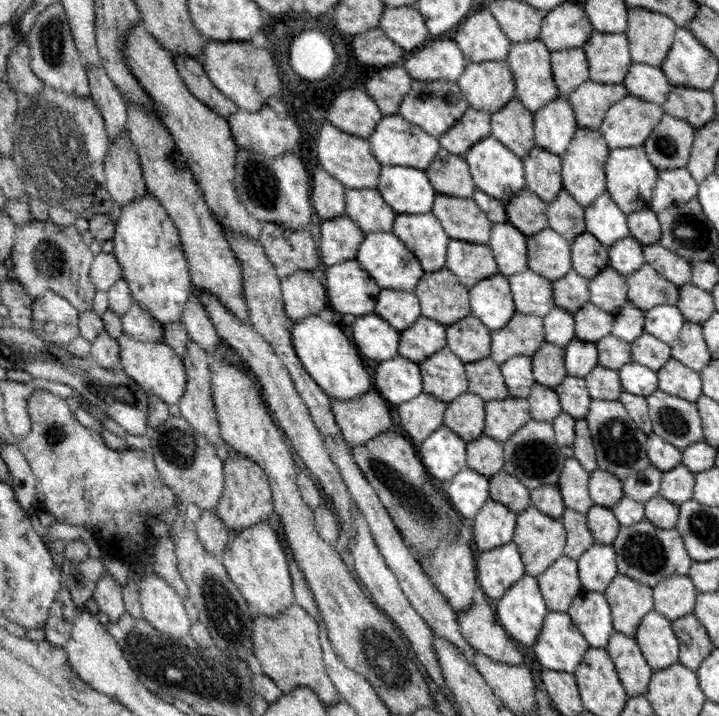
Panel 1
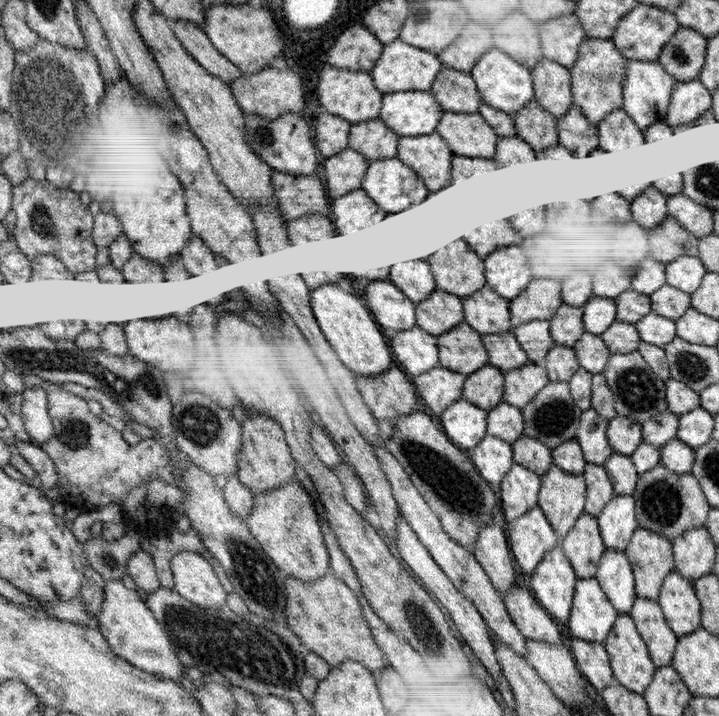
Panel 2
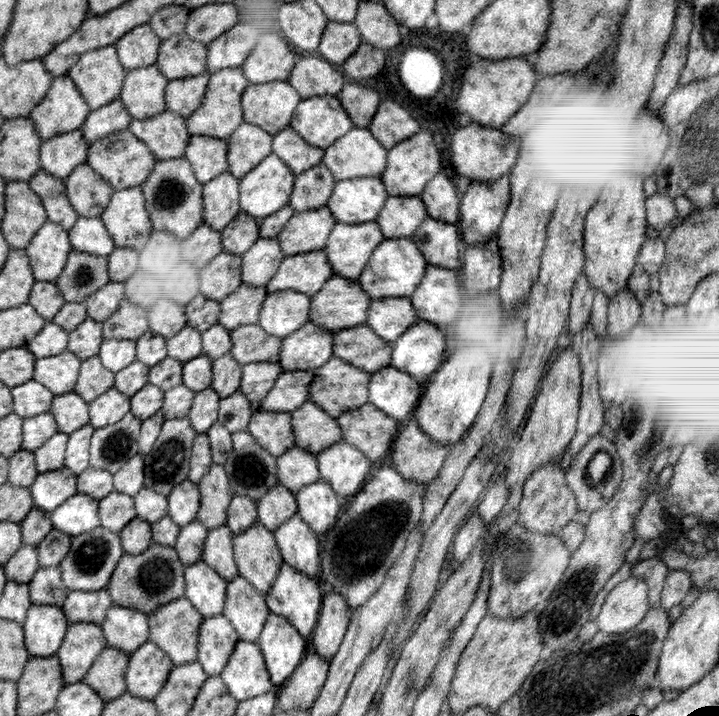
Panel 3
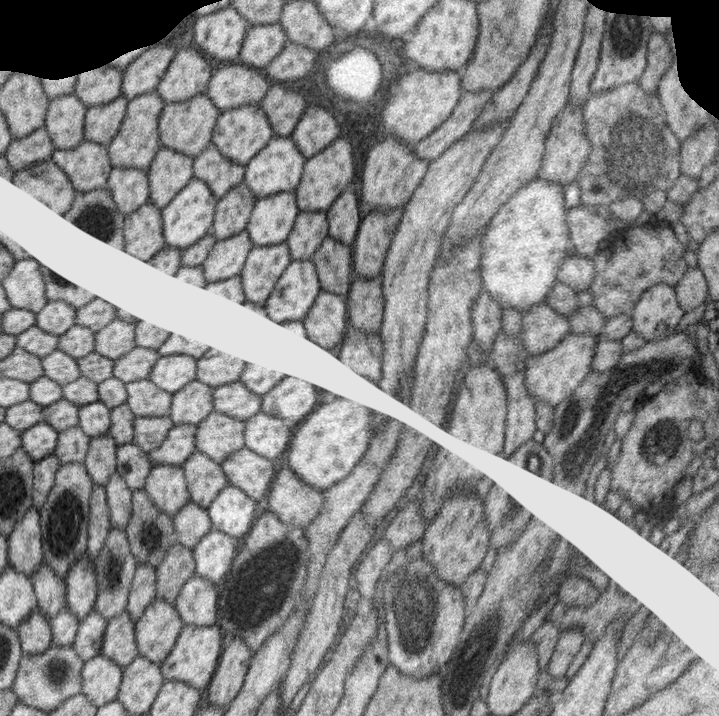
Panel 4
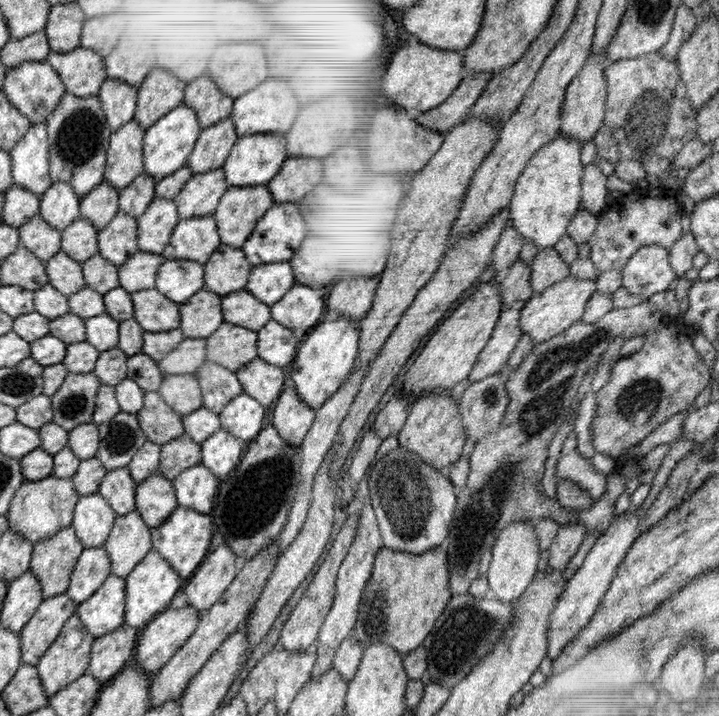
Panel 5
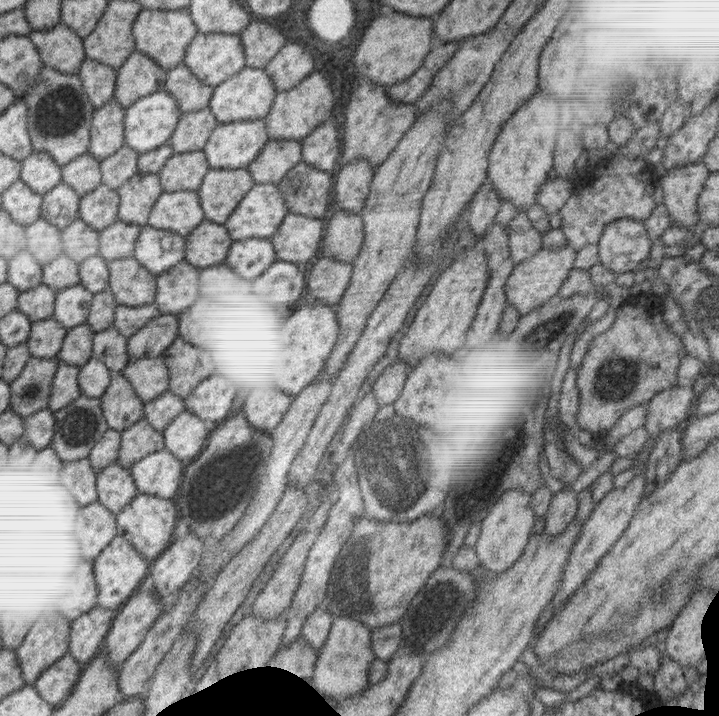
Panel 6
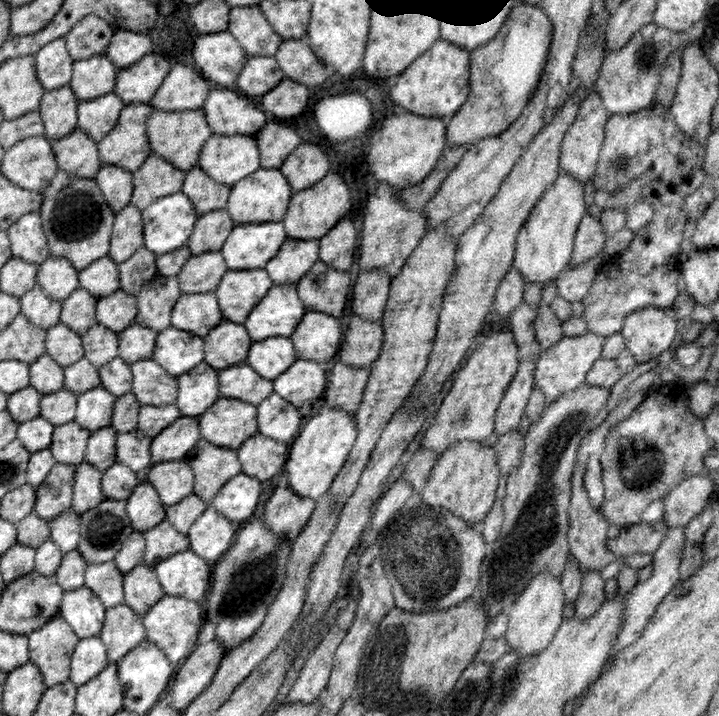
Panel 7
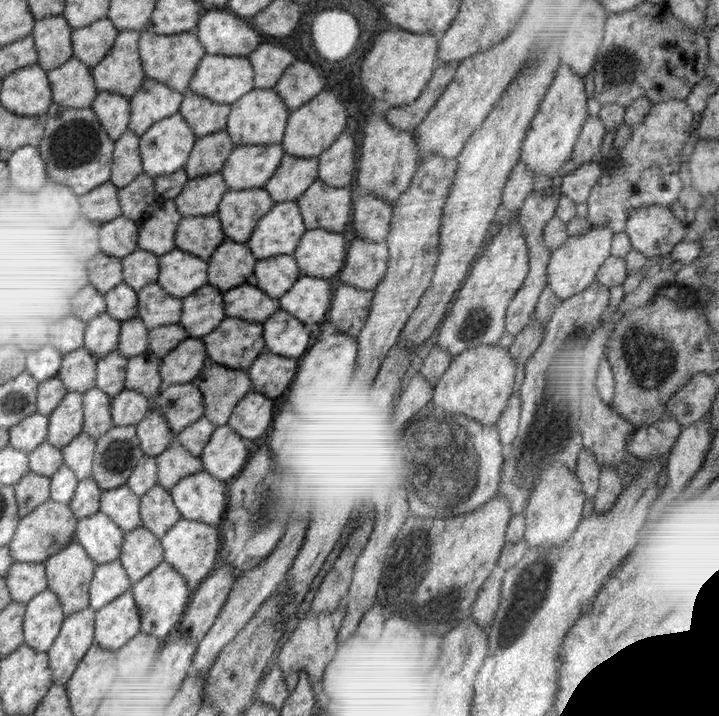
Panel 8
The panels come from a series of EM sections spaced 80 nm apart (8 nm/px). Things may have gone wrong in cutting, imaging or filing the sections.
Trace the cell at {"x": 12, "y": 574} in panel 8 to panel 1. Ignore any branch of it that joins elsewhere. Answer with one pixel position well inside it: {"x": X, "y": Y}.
{"x": 675, "y": 597}

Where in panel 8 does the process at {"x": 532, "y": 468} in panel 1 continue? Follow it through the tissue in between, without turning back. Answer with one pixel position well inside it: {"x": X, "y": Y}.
{"x": 154, "y": 434}

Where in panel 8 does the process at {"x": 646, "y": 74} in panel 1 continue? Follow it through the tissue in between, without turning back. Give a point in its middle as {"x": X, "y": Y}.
{"x": 24, "y": 53}

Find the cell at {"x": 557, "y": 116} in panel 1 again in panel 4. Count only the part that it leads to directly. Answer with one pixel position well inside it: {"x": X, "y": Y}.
{"x": 130, "y": 187}

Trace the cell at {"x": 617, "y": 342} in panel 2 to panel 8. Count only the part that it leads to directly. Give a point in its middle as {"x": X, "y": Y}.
{"x": 79, "y": 371}

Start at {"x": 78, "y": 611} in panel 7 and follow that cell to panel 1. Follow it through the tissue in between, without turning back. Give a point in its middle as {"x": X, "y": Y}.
{"x": 596, "y": 570}

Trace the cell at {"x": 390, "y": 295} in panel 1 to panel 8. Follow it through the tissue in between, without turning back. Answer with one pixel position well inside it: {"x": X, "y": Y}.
{"x": 274, "y": 275}

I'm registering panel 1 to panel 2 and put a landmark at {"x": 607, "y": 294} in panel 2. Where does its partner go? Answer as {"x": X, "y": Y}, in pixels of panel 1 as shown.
{"x": 593, "y": 339}

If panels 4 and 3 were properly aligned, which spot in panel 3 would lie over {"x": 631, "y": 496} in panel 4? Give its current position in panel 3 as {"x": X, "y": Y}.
{"x": 696, "y": 503}

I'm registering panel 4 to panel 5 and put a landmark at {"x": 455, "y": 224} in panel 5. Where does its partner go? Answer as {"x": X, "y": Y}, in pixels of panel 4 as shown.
{"x": 426, "y": 276}

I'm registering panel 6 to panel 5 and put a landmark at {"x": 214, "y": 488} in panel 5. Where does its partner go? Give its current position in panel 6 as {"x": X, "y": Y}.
{"x": 180, "y": 472}

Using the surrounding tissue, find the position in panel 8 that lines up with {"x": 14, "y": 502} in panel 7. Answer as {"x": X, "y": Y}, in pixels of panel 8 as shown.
{"x": 30, "y": 429}

